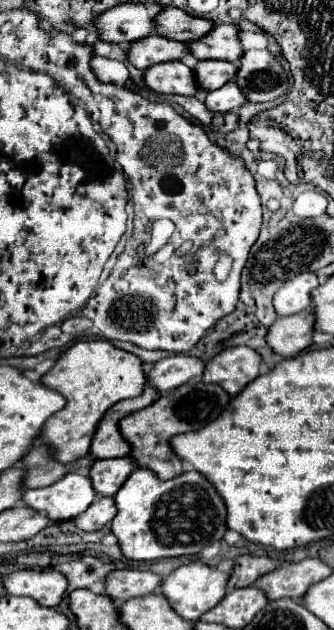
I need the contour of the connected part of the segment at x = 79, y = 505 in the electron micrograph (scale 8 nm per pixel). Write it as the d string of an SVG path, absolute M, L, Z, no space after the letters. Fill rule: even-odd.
M71 471L45 489L23 491L21 501L39 513L45 513L51 523L59 523L81 515L93 503L93 497L95 491L91 481Z

